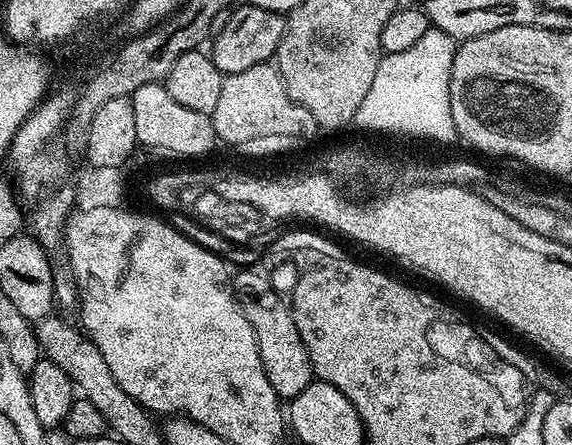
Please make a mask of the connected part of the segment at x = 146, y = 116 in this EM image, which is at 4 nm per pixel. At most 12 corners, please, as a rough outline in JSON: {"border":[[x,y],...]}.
{"border":[[167,85],[131,99],[141,147],[200,158],[218,146],[211,117]]}

